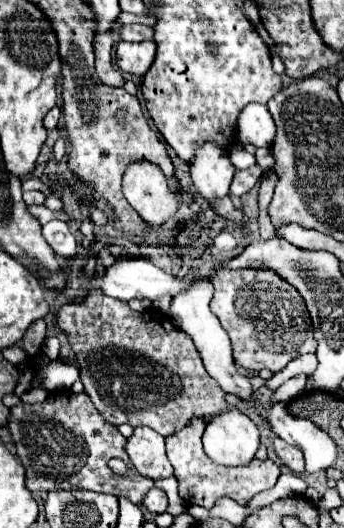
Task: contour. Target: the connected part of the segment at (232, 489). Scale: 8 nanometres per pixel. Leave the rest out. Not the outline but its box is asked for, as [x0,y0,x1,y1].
[167,417,281,509]

